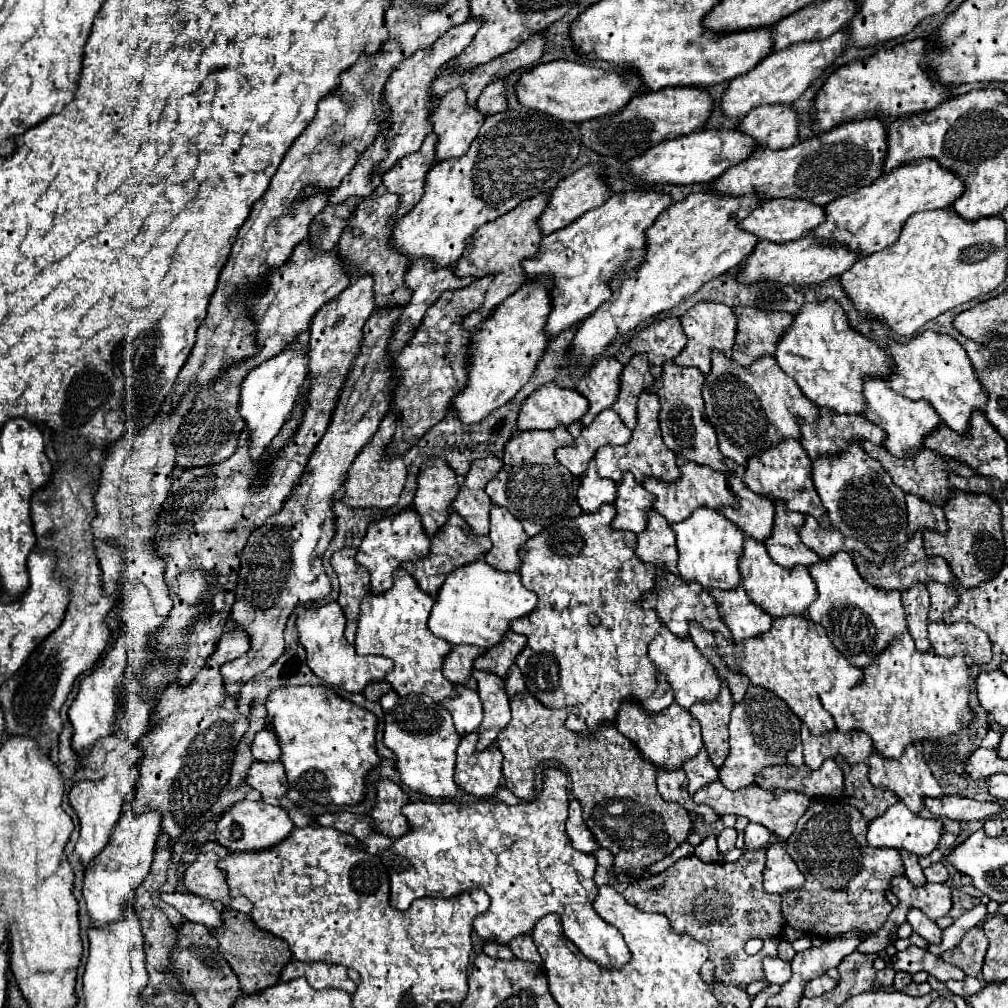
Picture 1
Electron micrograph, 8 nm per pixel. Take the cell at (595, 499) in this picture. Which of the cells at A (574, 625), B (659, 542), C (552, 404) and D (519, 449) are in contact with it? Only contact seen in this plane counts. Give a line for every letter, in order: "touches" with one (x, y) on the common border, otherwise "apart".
A: touches (598, 509)
B: apart
C: apart
D: touches (576, 495)

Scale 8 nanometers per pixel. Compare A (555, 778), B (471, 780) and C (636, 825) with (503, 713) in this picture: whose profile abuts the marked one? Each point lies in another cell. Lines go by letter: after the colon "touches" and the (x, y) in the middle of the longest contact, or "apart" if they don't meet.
A: apart
B: touches (477, 742)
C: touches (509, 720)

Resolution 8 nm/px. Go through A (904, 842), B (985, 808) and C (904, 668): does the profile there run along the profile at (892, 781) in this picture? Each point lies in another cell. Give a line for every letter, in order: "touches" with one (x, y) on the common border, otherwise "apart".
A: touches (909, 808)
B: touches (931, 797)
C: touches (891, 758)

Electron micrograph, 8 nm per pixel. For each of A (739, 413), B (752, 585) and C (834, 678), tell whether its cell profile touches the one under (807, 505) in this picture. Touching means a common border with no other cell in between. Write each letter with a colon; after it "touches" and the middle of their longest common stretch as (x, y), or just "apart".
A: touches (770, 447)
B: apart
C: apart

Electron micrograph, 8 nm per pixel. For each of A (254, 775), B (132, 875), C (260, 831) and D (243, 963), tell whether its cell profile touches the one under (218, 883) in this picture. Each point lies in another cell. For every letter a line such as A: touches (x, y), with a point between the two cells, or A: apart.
A: apart
B: apart
C: touches (222, 845)
D: touches (237, 910)

